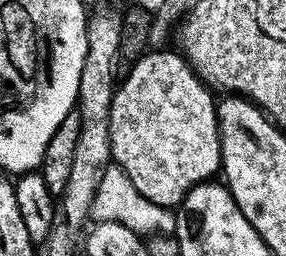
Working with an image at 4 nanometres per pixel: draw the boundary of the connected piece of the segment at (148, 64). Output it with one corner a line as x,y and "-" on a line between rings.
150,50
129,65
130,73
121,77
114,89
110,111
110,154
113,163
132,178
132,186
156,202
174,210
195,184
219,175
222,166
222,138
218,135
216,96
190,67
185,55
166,50

